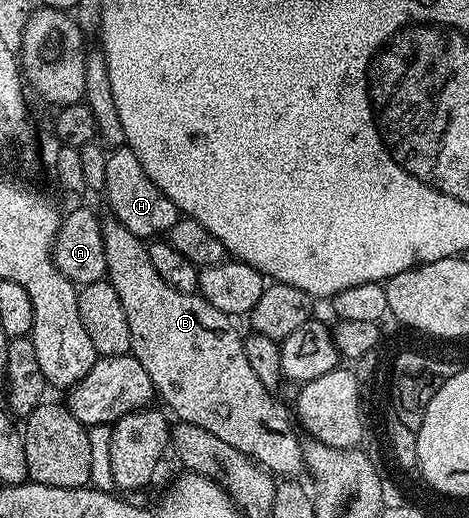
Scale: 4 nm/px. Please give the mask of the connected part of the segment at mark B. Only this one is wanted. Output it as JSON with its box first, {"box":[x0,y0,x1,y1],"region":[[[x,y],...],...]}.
{"box":[102,215,304,479],"region":[[[112,215],[102,221],[102,238],[106,277],[110,285],[116,287],[116,295],[120,295],[120,303],[124,303],[124,316],[128,318],[130,353],[138,360],[140,367],[148,371],[155,394],[160,401],[162,397],[161,404],[171,414],[174,412],[178,421],[187,421],[196,427],[204,427],[204,431],[212,431],[212,435],[224,439],[224,443],[236,447],[236,451],[254,458],[271,474],[286,479],[297,478],[297,473],[302,473],[304,469],[303,442],[294,434],[285,411],[274,402],[275,394],[267,390],[256,377],[256,371],[252,371],[248,355],[245,354],[243,334],[238,334],[237,327],[230,322],[233,320],[227,314],[216,311],[216,307],[212,307],[212,303],[198,293],[185,293],[176,291],[176,287],[168,287],[168,283],[156,275],[156,267],[152,267],[147,242],[132,235],[132,231],[128,231],[128,227],[124,227],[124,223]]]}

